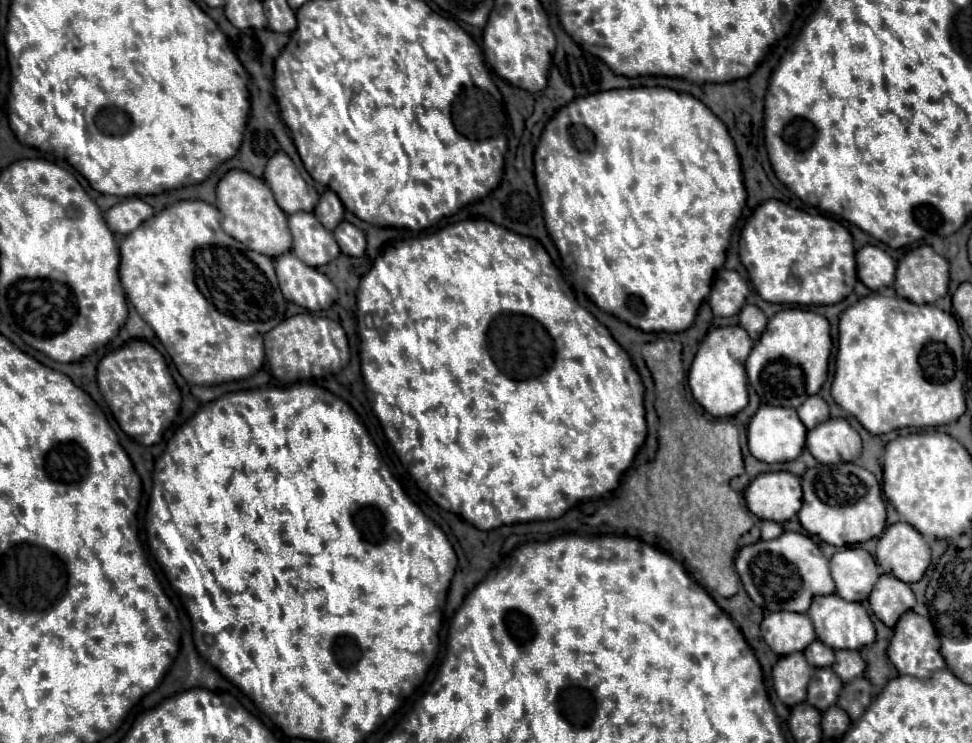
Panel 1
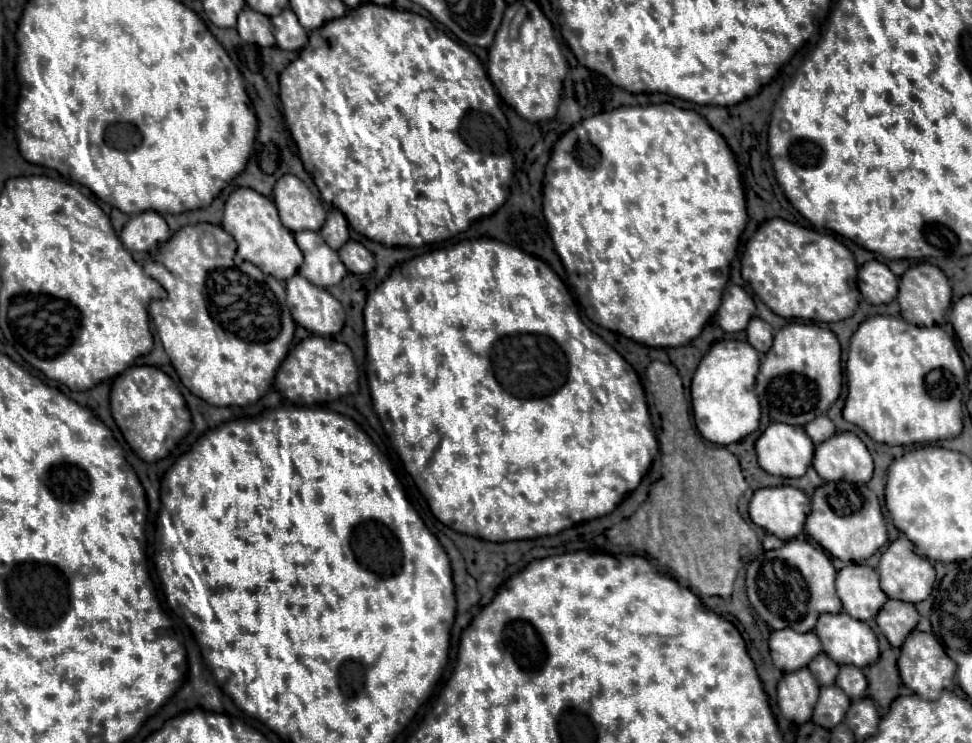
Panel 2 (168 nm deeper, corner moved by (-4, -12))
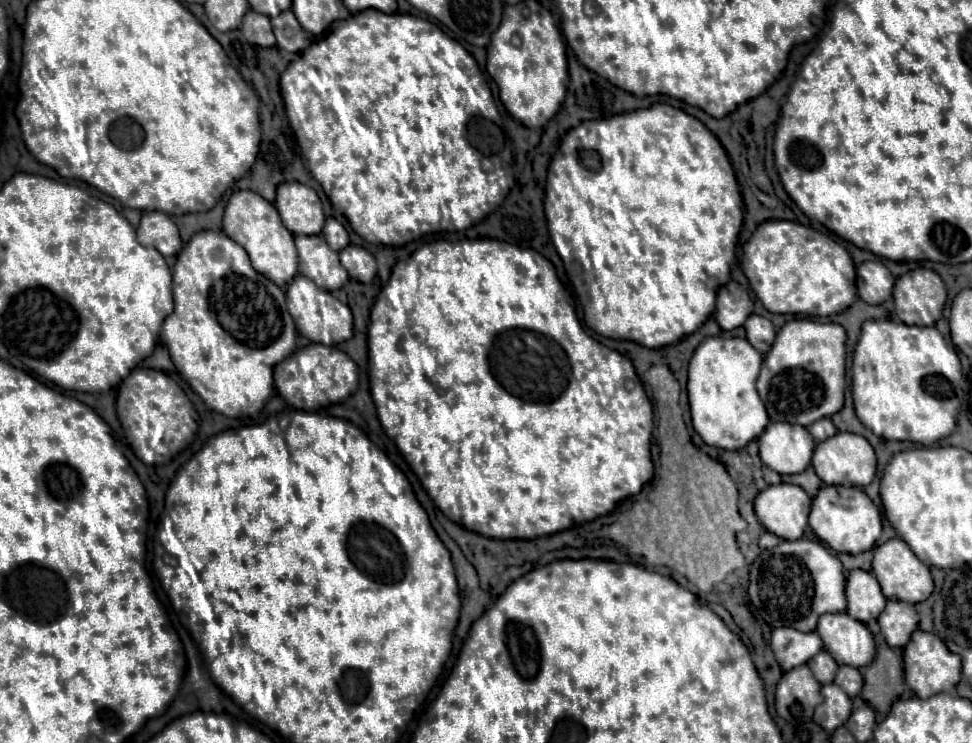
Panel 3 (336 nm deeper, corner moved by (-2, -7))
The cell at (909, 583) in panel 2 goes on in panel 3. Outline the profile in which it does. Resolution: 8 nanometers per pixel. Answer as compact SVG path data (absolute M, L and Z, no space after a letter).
M891 538L885 544L875 548L873 556L873 574L879 580L879 586L887 598L897 598L901 602L919 604L929 598L933 592L933 576L929 568L917 560L917 556L911 552L911 548L901 538Z

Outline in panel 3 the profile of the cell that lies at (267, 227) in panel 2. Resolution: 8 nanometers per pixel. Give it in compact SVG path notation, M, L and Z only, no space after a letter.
M239 190L231 194L223 214L223 232L241 244L249 254L253 268L257 268L257 272L263 276L269 276L269 280L273 280L279 288L285 288L285 284L289 284L289 280L293 280L297 274L297 250L293 244L293 234L283 226L275 206L257 192Z

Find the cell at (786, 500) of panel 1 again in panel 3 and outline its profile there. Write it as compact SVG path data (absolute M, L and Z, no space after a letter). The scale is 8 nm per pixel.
M777 484L767 486L755 498L755 514L759 522L783 540L797 540L803 536L811 498L801 486Z

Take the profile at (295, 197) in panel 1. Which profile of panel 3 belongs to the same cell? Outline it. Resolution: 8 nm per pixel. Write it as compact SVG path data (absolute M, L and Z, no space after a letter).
M283 182L277 188L275 208L291 234L321 234L325 216L321 200L313 188L299 182Z

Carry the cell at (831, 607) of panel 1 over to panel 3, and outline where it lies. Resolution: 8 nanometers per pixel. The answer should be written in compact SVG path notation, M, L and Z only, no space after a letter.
M845 612L823 614L817 624L817 634L837 664L861 668L871 664L875 658L875 642L871 632L865 628L865 624L853 620Z

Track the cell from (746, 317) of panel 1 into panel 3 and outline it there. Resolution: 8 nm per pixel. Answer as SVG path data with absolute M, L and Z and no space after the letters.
M757 314L749 316L749 320L745 322L745 330L747 330L747 340L749 344L753 344L753 348L757 348L761 354L769 352L775 340L775 328L767 318Z

